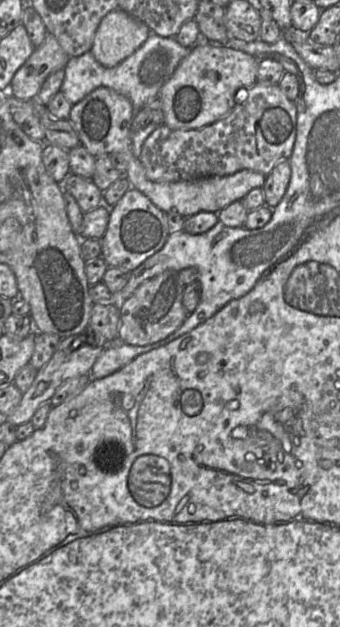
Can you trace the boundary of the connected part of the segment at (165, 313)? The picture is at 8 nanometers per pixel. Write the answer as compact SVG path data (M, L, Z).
M165 271L141 284L128 299L119 302L118 342L146 346L177 330L189 314L182 303L185 286L177 271Z

